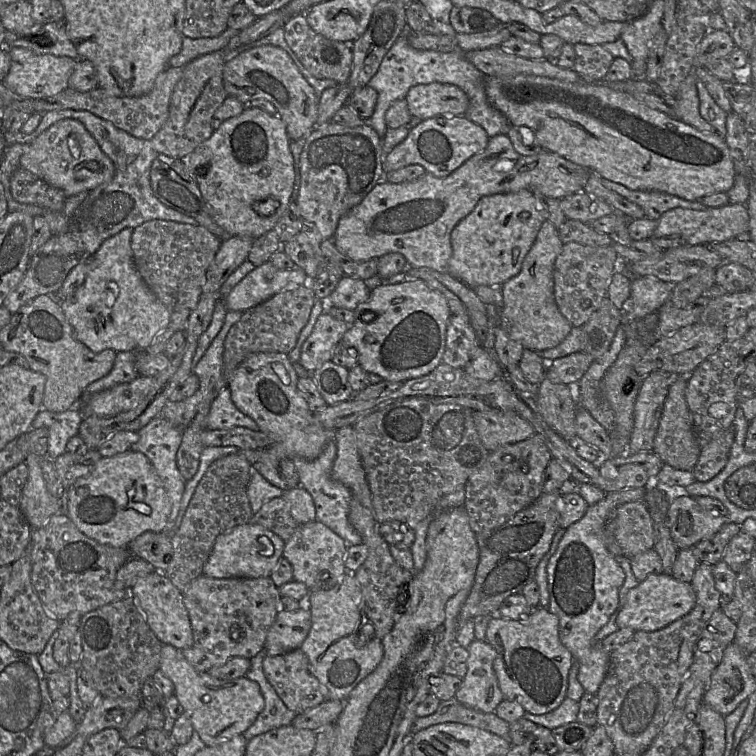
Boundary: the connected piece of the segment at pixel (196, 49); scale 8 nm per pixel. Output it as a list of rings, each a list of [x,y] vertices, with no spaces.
[[[227,28],[216,37],[189,38],[183,36],[182,47],[178,54],[171,57],[169,65],[173,67],[184,67],[196,58],[214,52],[224,50],[232,37],[237,35],[238,30]]]

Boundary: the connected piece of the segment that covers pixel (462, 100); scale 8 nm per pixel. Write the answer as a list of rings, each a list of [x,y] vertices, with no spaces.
[[[420,84],[409,89],[405,101],[413,117],[463,116],[469,106],[467,94],[451,84]]]

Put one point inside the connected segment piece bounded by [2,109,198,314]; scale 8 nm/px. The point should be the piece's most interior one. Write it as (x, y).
(127, 201)

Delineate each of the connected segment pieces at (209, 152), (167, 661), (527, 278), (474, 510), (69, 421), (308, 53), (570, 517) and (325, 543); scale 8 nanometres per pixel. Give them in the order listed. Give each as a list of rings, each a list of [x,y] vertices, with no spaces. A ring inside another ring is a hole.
[[[246,106],[244,111],[225,120],[212,135],[197,146],[186,158],[188,173],[198,184],[208,212],[214,222],[223,228],[228,236],[256,239],[273,230],[291,201],[294,186],[294,161],[290,149],[290,139],[284,121],[259,108]],[[267,197],[278,200],[279,207],[270,216],[260,216],[253,209],[253,202]]]
[[[162,645],[160,670],[173,682],[174,694],[184,708],[184,714],[206,746],[215,746],[243,734],[264,708],[264,698],[257,682],[245,676],[220,680],[207,672],[198,671],[186,660],[182,651],[172,645]]]
[[[546,220],[541,225],[533,245],[523,259],[519,273],[500,287],[503,295],[503,305],[500,308],[497,326],[506,331],[510,338],[520,342],[524,349],[541,352],[554,348],[567,337],[573,327],[559,311],[553,292],[553,265],[563,245],[558,235],[558,229]]]
[[[538,433],[490,452],[483,466],[465,483],[464,508],[471,529],[478,534],[503,524],[537,500],[543,494],[544,472],[551,459],[552,455]]]
[[[71,408],[65,412],[54,413],[41,409],[32,422],[33,429],[46,428],[48,430],[48,457],[56,460],[66,452],[67,442],[78,434],[83,414],[79,409]]]
[[[305,14],[291,17],[283,29],[287,44],[315,78],[348,83],[353,64],[353,52],[350,44],[334,41],[316,33],[308,24]]]
[[[573,479],[565,481],[557,499],[556,507],[559,512],[559,526],[567,529],[570,525],[580,520],[587,508],[588,503],[576,491],[578,482]]]
[[[314,520],[300,524],[285,542],[282,556],[291,565],[293,580],[304,583],[309,591],[331,589],[341,583],[345,573],[347,548],[344,540],[324,524]]]

